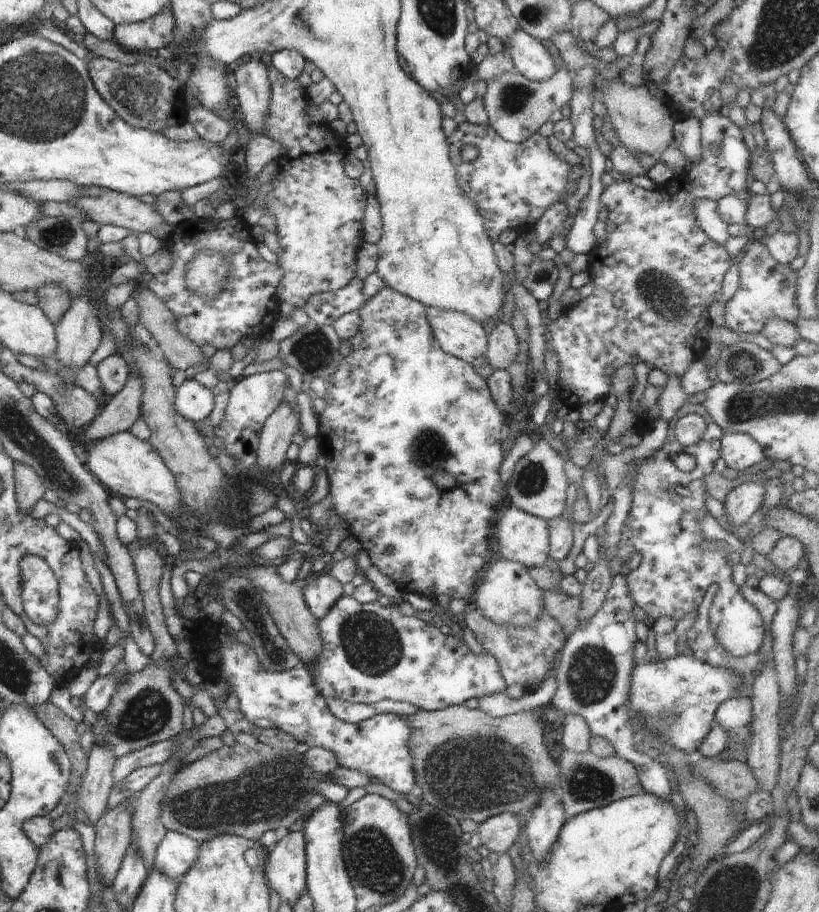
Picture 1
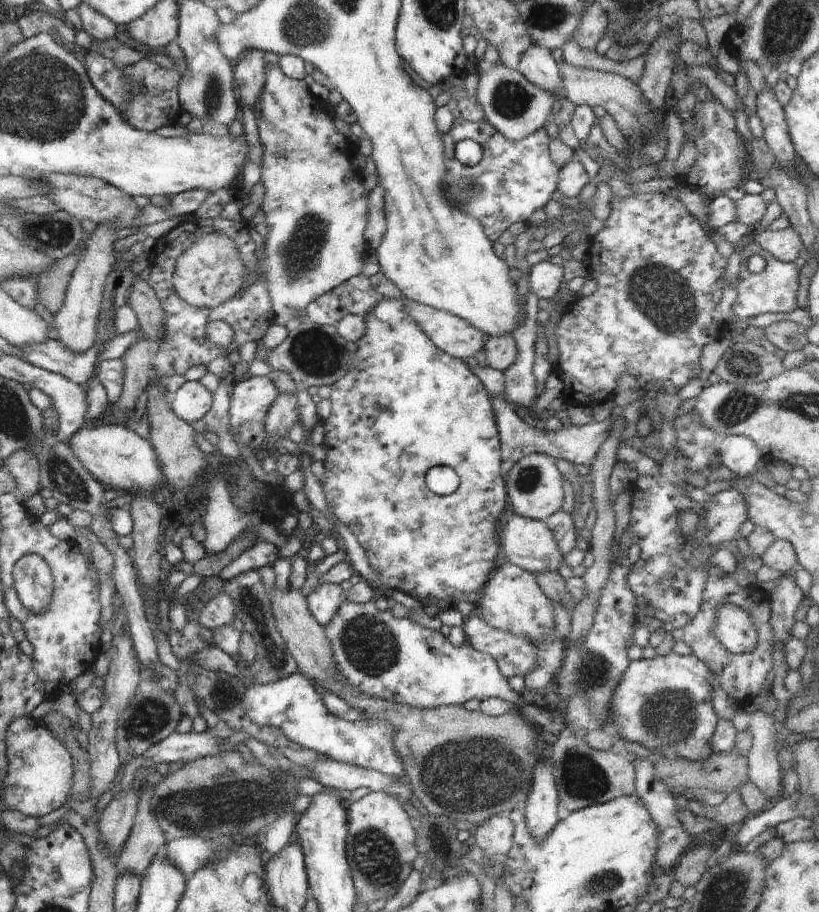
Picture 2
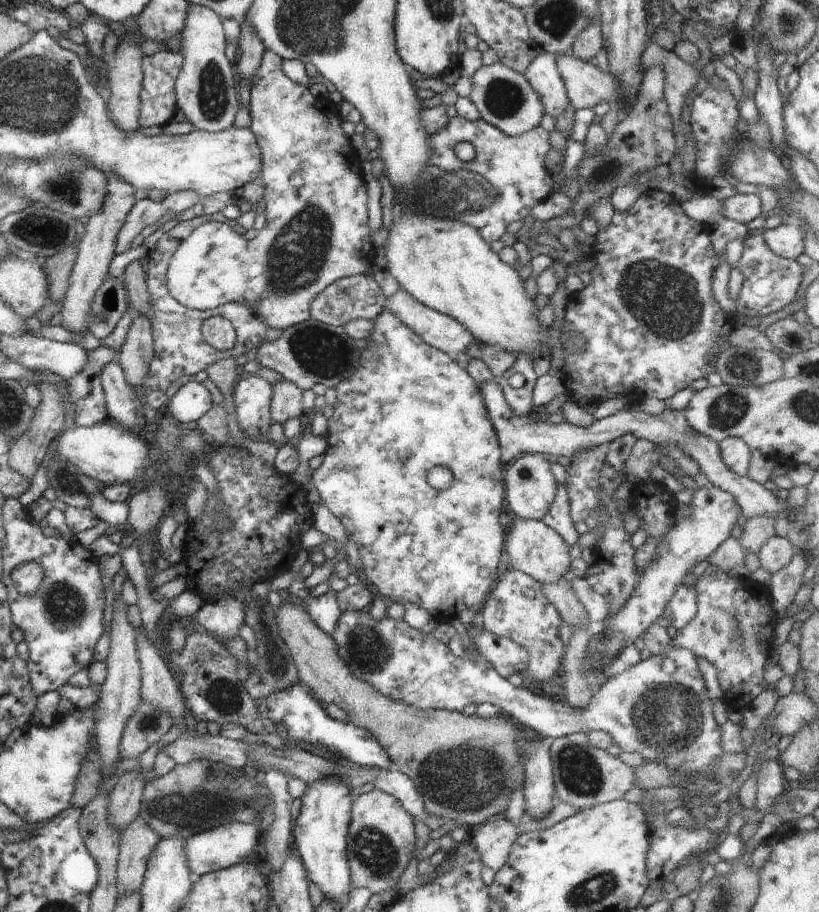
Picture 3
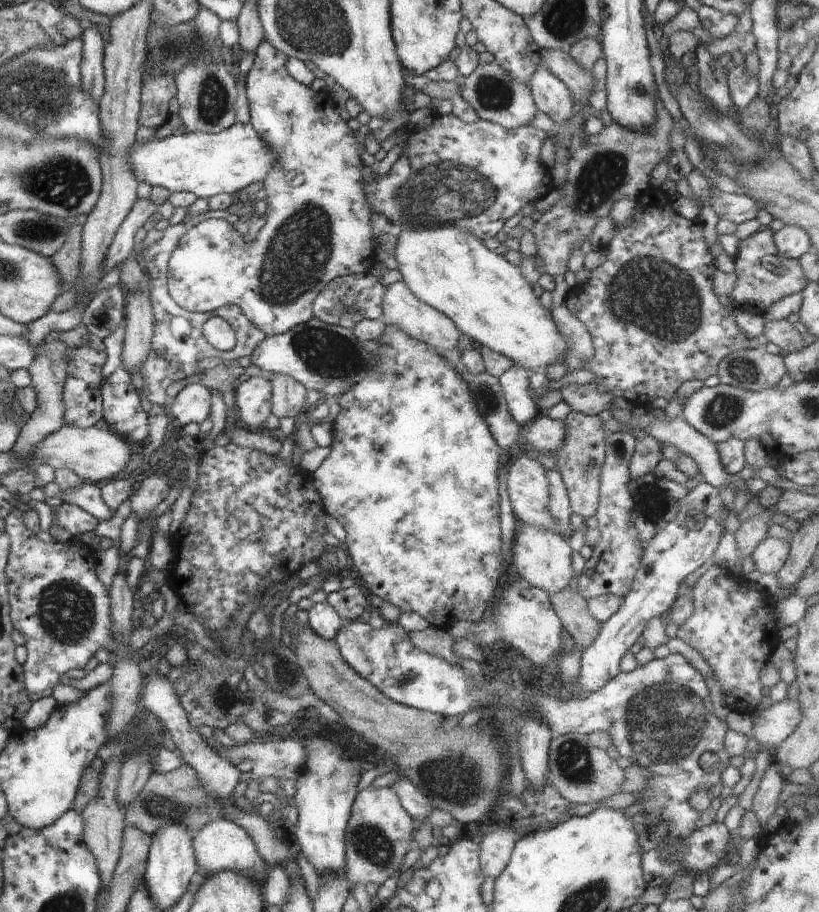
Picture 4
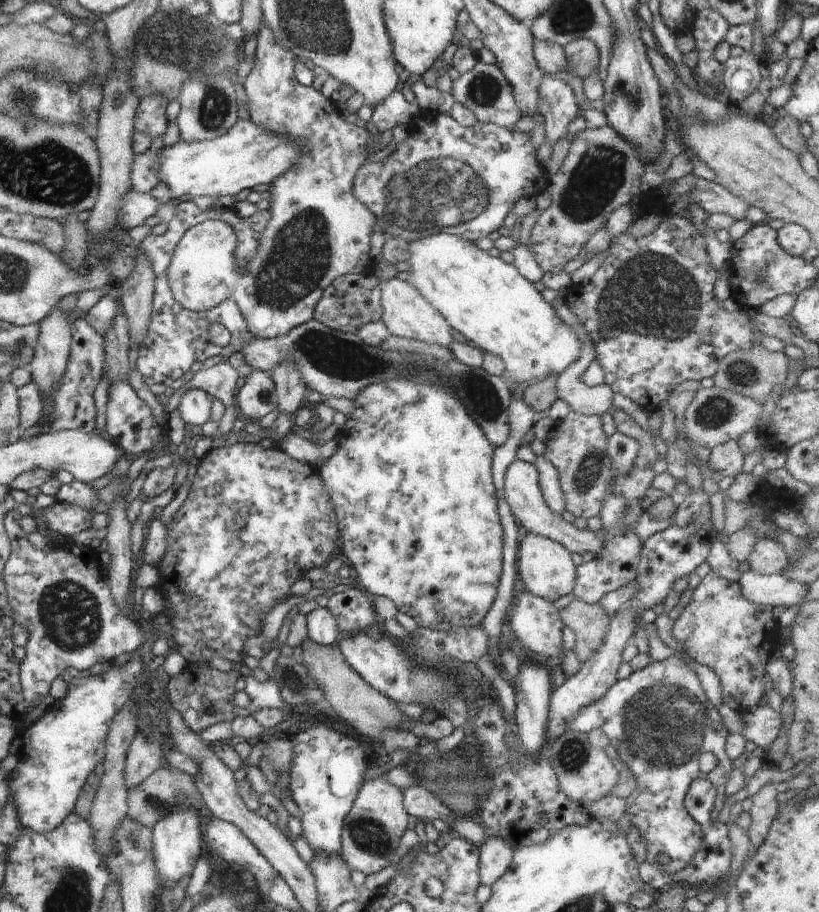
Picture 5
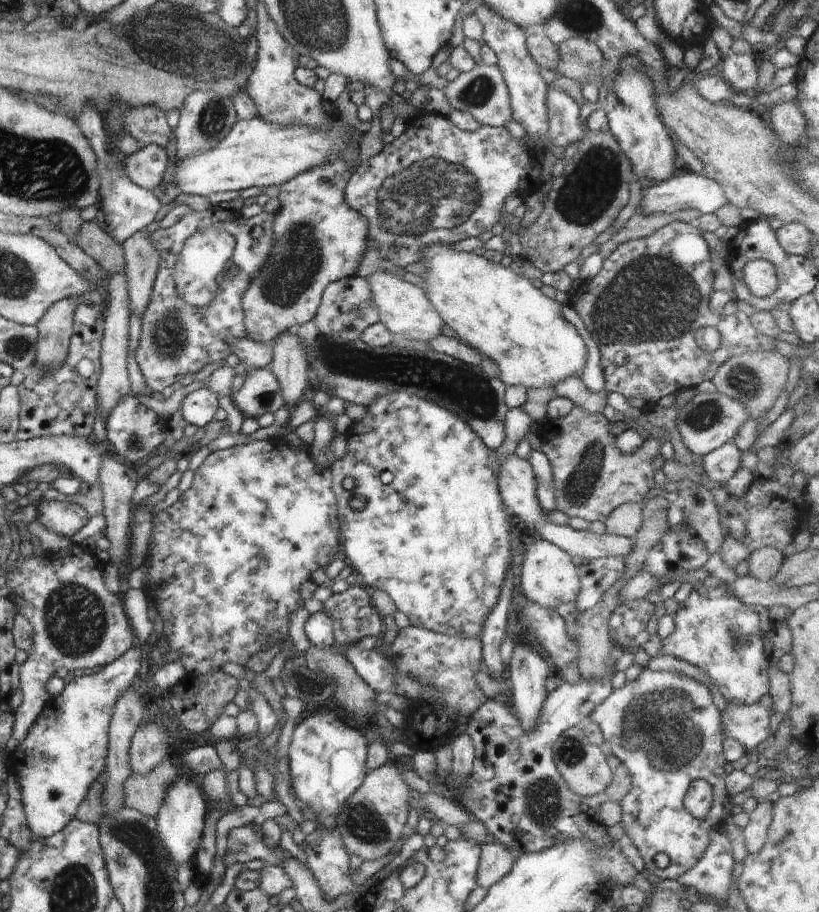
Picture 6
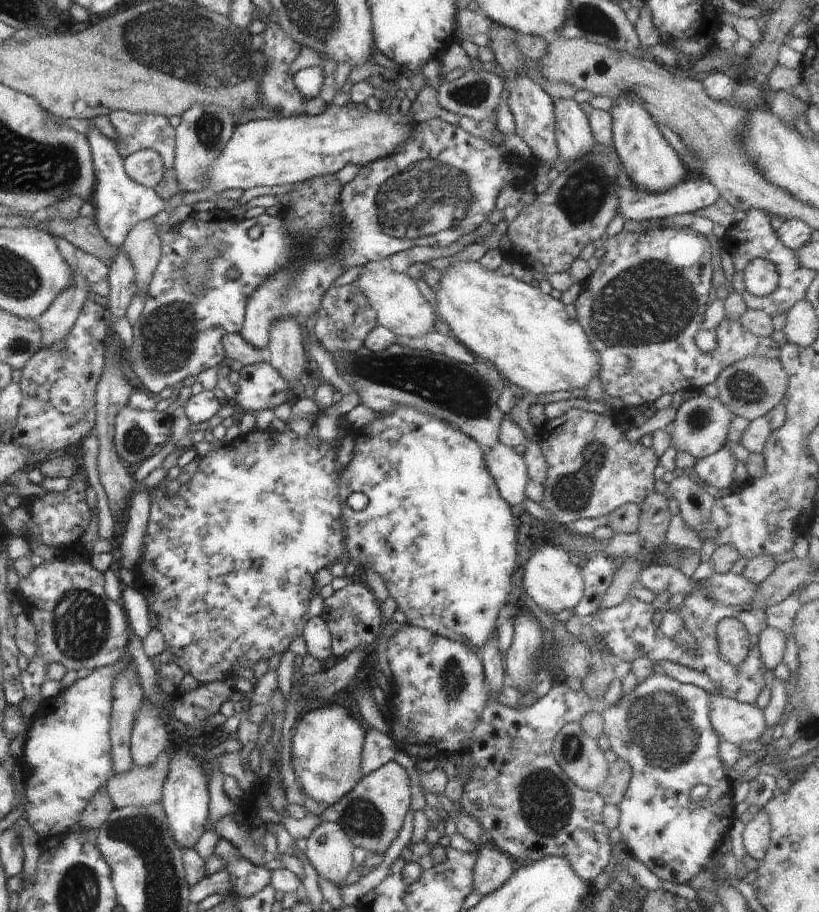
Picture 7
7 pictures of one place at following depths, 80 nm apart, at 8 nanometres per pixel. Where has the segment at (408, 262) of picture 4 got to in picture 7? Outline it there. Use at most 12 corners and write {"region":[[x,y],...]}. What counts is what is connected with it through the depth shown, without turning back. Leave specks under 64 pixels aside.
{"region":[[451,259],[436,309],[534,396],[600,360],[561,300]]}

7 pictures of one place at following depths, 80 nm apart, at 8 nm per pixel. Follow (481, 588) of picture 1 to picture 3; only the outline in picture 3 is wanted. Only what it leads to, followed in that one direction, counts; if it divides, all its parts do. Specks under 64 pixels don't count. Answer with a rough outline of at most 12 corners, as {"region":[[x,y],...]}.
{"region":[[511,566],[478,620],[528,650],[526,672],[561,672],[562,620],[542,585]]}

